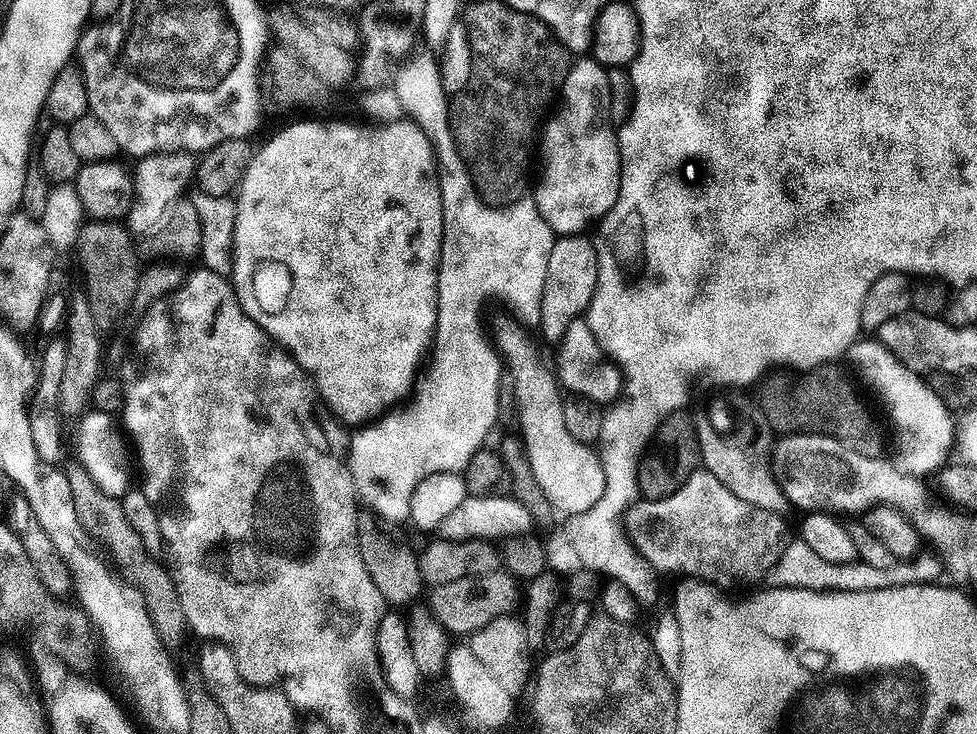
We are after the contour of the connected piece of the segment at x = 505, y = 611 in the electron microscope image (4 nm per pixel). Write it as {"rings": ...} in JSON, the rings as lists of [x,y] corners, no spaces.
{"rings":[[[507,570],[482,576],[467,576],[458,578],[458,582],[435,585],[427,593],[426,607],[445,632],[456,638],[464,638],[486,626],[486,622],[494,622],[494,618],[509,615],[516,604],[516,587],[517,581]]]}

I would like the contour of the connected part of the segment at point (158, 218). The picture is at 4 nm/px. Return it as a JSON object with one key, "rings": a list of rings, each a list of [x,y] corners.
{"rings":[[[188,151],[155,152],[139,157],[134,168],[134,201],[126,217],[126,227],[133,237],[149,236],[161,228],[170,214],[170,206],[178,202],[193,183],[198,160]]]}

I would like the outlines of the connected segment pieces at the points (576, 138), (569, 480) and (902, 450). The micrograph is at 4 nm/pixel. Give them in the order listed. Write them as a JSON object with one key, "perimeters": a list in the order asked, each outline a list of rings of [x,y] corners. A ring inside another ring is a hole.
{"perimeters":[[[[580,58],[573,63],[569,68],[566,78],[564,79],[564,87],[562,89],[562,101],[564,105],[560,109],[557,107],[555,111],[547,117],[546,123],[542,128],[542,152],[544,148],[544,169],[540,172],[540,181],[535,181],[534,199],[538,206],[538,214],[540,215],[543,227],[548,228],[554,232],[557,237],[559,236],[574,236],[583,233],[588,228],[591,229],[593,225],[599,221],[601,216],[607,214],[610,206],[614,206],[614,202],[618,202],[618,190],[620,189],[620,142],[618,139],[617,129],[614,127],[614,121],[610,114],[610,84],[608,82],[608,69],[604,65],[598,63],[591,58]]],[[[510,328],[500,341],[500,352],[506,370],[514,378],[518,435],[524,442],[526,458],[530,458],[530,470],[534,470],[534,478],[538,478],[538,486],[542,486],[542,494],[553,510],[565,512],[568,518],[590,510],[590,506],[602,498],[606,486],[602,462],[595,447],[578,442],[578,438],[573,438],[570,430],[566,430],[562,415],[565,397],[553,369],[540,361],[526,335],[516,336]]],[[[858,338],[852,343],[846,353],[846,360],[852,363],[853,370],[864,379],[865,386],[877,392],[877,398],[884,403],[896,427],[894,464],[906,476],[931,477],[949,463],[948,455],[954,452],[958,440],[958,424],[954,413],[946,407],[942,398],[936,396],[936,391],[930,387],[927,379],[922,378],[921,373],[910,371],[878,340],[864,339]]]]}

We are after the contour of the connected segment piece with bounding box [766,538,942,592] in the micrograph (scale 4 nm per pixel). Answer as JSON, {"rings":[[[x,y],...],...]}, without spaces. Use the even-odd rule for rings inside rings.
{"rings":[[[799,538],[789,539],[784,545],[778,562],[769,570],[767,583],[773,589],[800,589],[814,592],[865,592],[866,590],[886,590],[911,584],[931,584],[942,576],[942,564],[936,560],[918,560],[919,558],[900,558],[895,564],[886,566],[866,566],[857,558],[850,562],[826,562],[806,542]]]}

